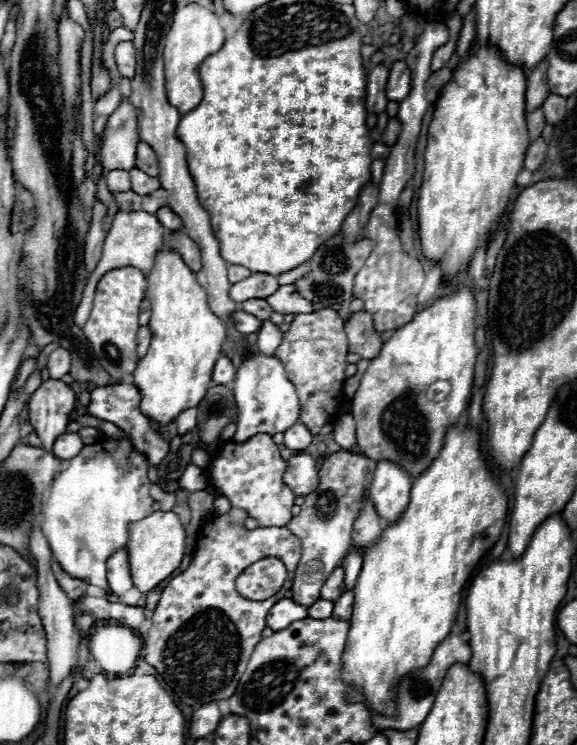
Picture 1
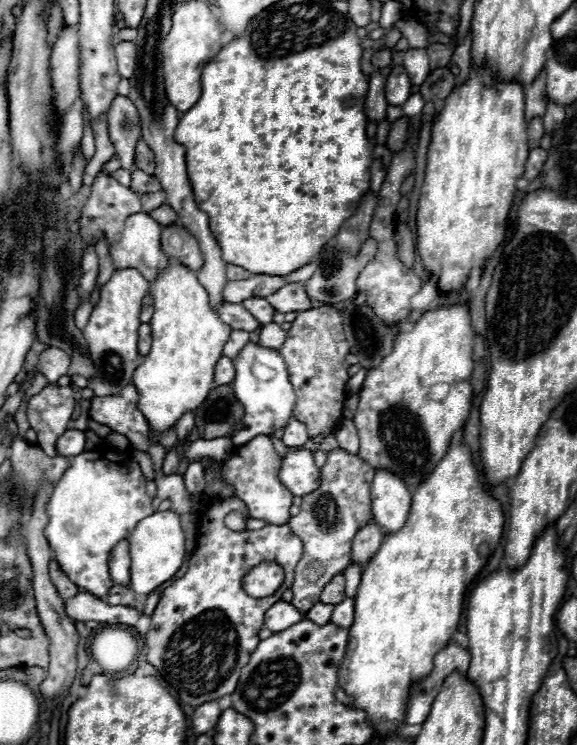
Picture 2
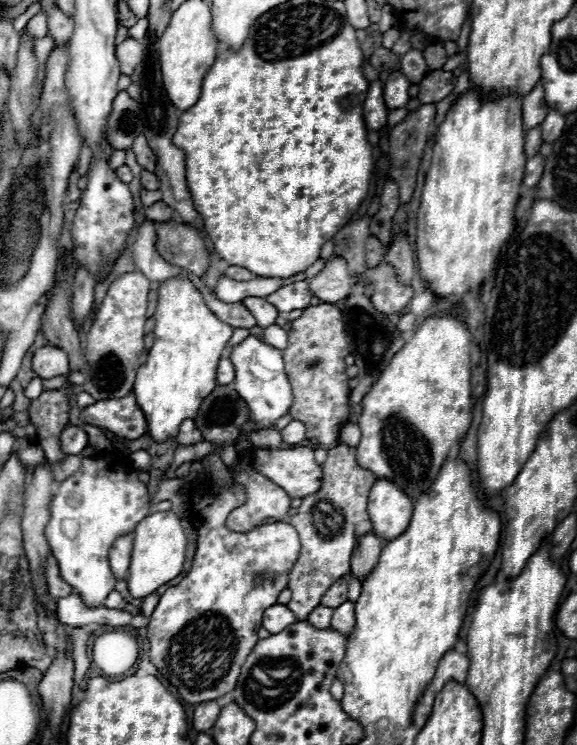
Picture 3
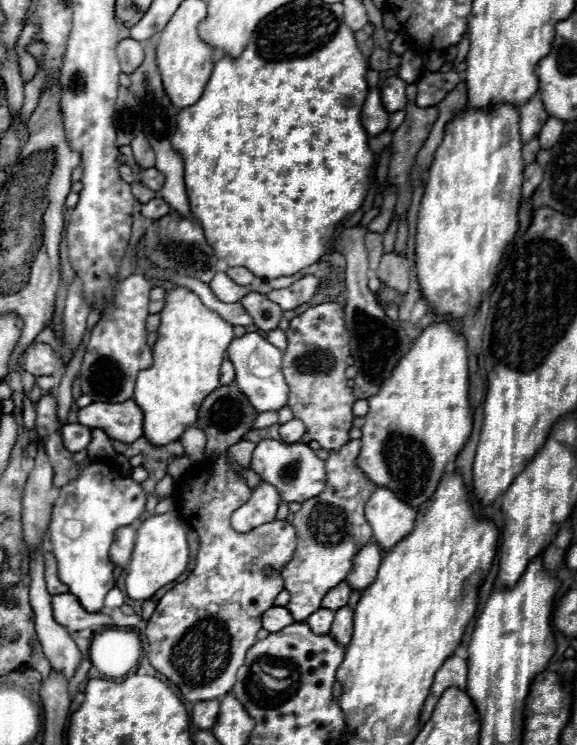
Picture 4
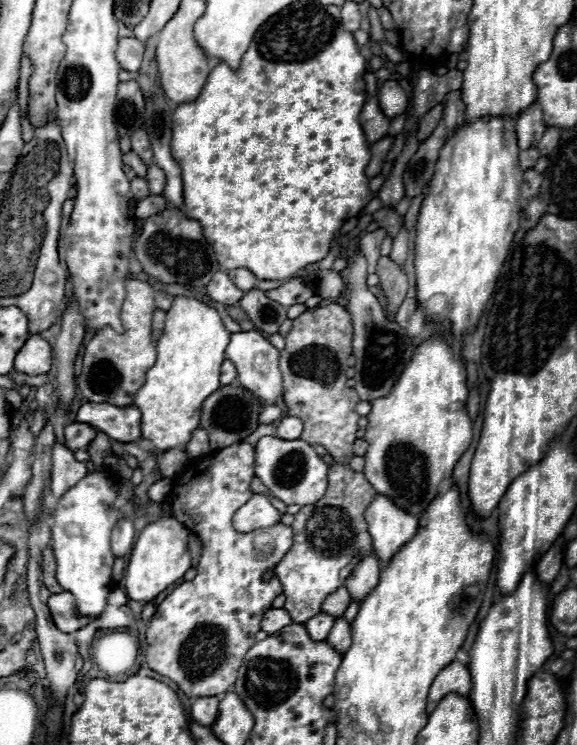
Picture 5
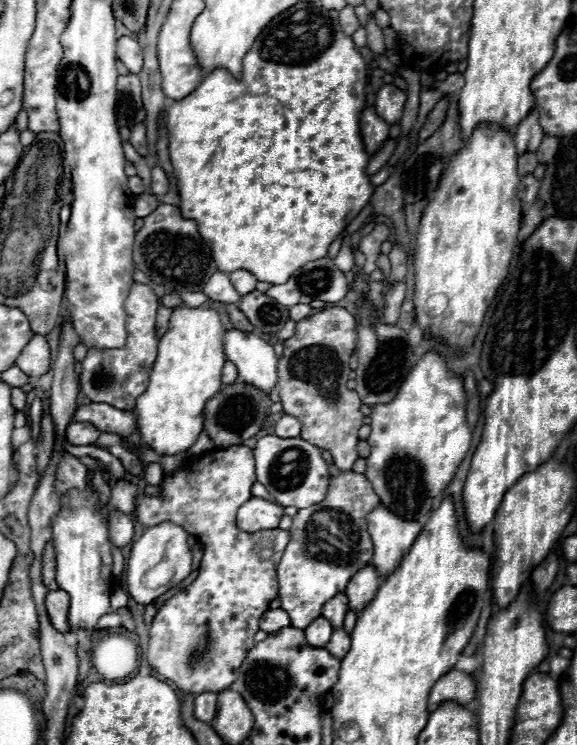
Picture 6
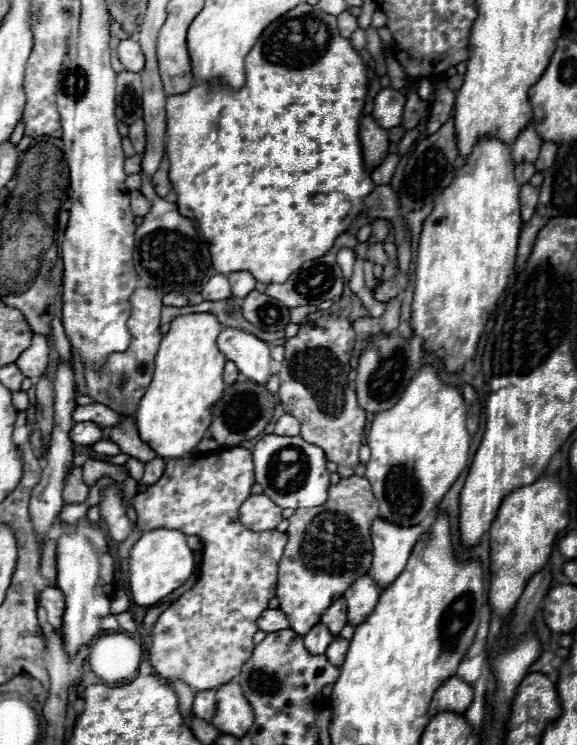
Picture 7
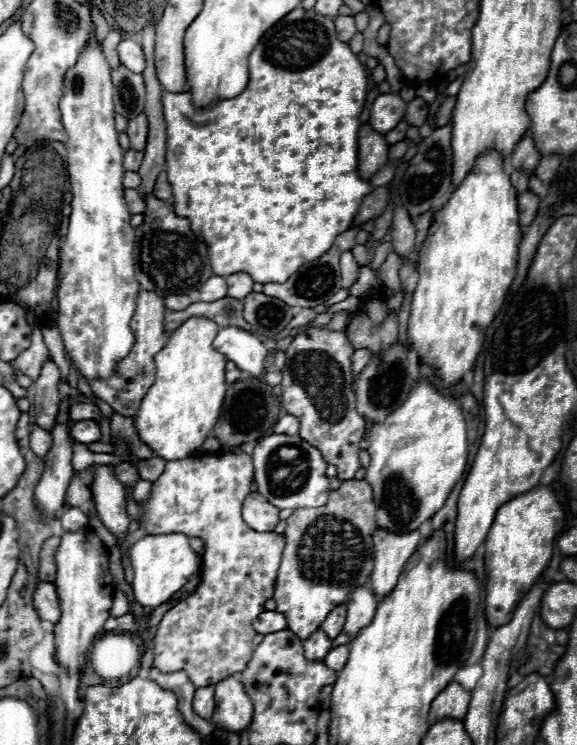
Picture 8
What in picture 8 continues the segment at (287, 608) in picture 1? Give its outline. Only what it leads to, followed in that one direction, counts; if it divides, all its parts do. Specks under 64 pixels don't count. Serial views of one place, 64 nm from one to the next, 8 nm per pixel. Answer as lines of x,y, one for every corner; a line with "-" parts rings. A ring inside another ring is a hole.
272,610
272,612
262,612
254,622
252,622
252,626
254,626
254,630
258,632
258,634
272,634
272,632
280,632
280,630
286,630
288,626
286,626
286,618
280,614
280,612
276,612
276,610

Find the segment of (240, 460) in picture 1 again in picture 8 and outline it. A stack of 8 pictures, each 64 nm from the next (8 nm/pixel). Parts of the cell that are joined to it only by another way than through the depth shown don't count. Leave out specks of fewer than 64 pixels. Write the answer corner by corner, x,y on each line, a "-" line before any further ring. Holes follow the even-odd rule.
252,492
242,508
242,516
244,522
256,530
256,532
272,532
276,528
276,524
280,522
278,518
278,508
268,504
268,500
264,500
258,492

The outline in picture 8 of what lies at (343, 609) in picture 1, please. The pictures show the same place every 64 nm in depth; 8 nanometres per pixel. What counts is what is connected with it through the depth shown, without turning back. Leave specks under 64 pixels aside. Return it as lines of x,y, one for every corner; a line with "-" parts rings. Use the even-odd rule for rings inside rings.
338,646
338,648
334,648
334,650
328,652
328,656
324,658
324,664
326,664
330,670
340,672
340,670
344,668
346,660
348,660
348,646

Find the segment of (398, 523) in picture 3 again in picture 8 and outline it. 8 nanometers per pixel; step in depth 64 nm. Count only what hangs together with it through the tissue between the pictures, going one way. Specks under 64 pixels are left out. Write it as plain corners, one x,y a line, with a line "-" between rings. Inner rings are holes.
376,530
374,534
374,570
370,576
370,590
376,594
378,600
384,600
388,592
396,586
400,572
408,558
416,552
418,544
422,542
420,532
410,532
404,536
396,536
394,532

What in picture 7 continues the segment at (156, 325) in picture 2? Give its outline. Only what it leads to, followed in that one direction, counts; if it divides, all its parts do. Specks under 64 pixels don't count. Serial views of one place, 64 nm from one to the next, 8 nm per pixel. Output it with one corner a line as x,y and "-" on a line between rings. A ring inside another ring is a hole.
208,312
178,316
170,332
162,338
156,354
154,380
140,400
136,426
142,442
146,442
160,458
174,460
188,456
204,438
212,424
212,406
224,394
224,354
216,348
216,336
222,324

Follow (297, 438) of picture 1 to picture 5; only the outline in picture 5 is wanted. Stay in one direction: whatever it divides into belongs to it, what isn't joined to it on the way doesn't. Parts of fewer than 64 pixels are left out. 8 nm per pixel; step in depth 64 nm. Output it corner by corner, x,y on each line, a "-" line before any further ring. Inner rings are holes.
284,416
278,424
278,438
282,440
296,440
302,434
302,422
294,416

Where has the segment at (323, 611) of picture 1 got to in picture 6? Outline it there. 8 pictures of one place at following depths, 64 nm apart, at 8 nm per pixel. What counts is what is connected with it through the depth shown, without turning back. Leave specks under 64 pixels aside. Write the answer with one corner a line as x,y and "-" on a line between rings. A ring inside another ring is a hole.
316,618
316,620
304,630
304,634
306,634
308,646
312,646
312,648
324,648
324,646
328,644
330,636
332,636
332,626
330,626
328,620
324,620
324,618

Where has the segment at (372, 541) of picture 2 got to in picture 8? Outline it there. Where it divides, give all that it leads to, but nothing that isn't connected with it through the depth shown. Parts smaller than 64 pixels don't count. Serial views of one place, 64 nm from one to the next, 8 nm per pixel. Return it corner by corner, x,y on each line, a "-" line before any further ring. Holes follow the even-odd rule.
360,586
352,592
348,600
348,618
344,624
344,632
350,636
350,640
356,638
358,632
372,622
372,612
376,612
376,604
376,596
366,586

